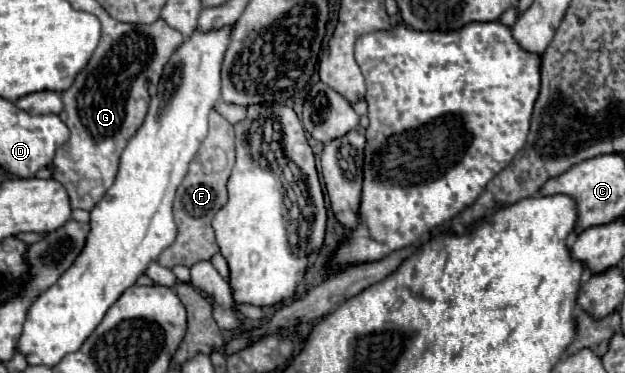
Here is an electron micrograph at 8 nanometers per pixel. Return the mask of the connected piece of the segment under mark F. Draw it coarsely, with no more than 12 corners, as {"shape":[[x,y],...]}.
{"shape":[[210,113],[174,201],[178,237],[158,259],[192,267],[218,253],[212,219],[226,205],[234,125]]}

